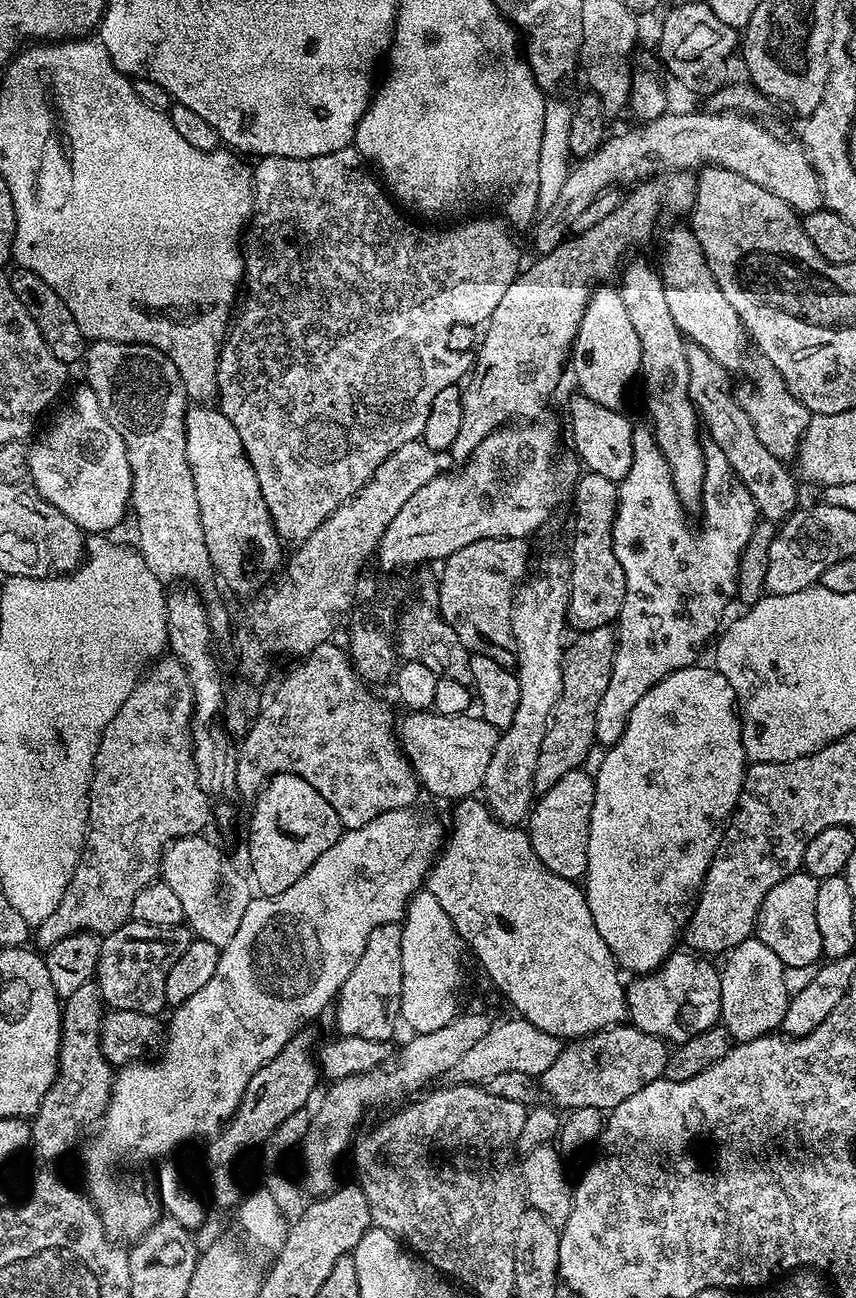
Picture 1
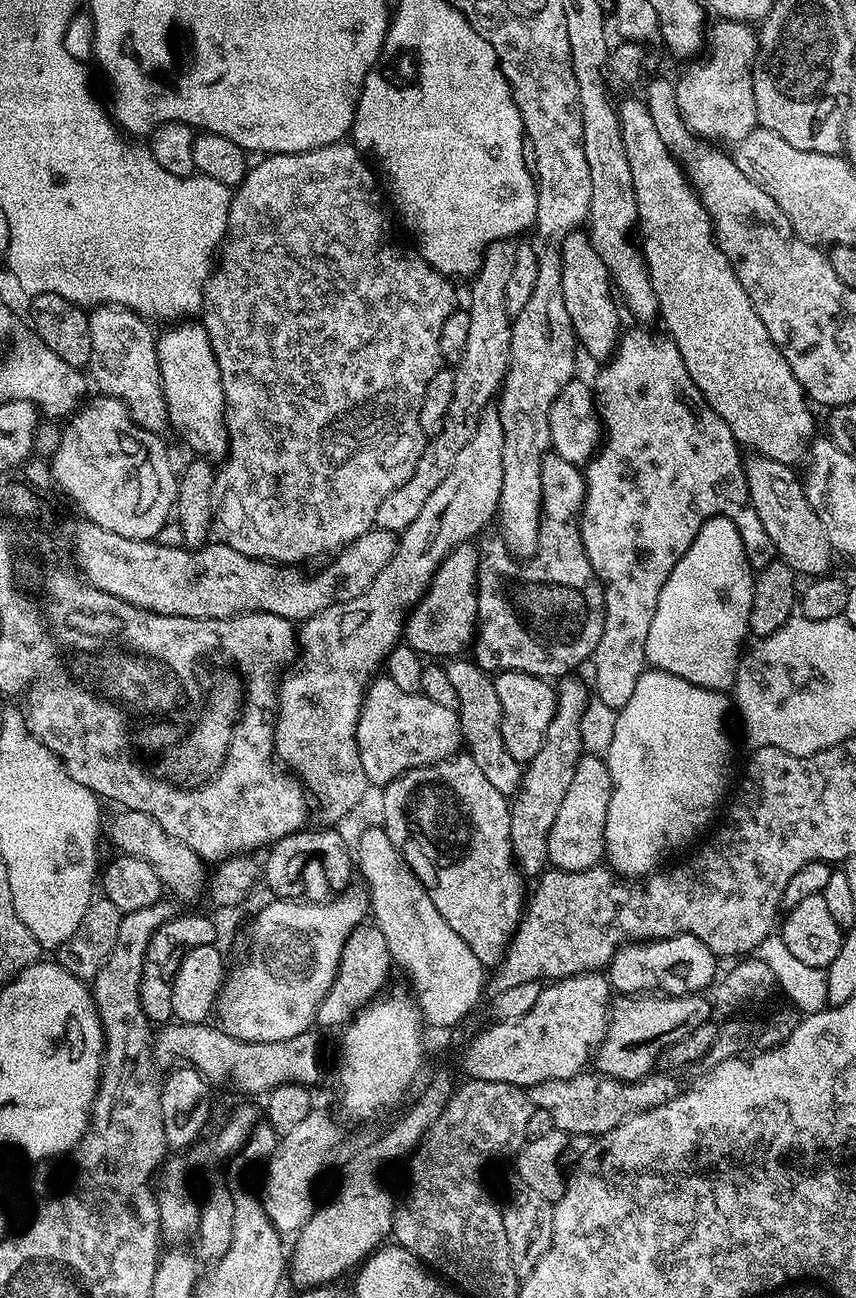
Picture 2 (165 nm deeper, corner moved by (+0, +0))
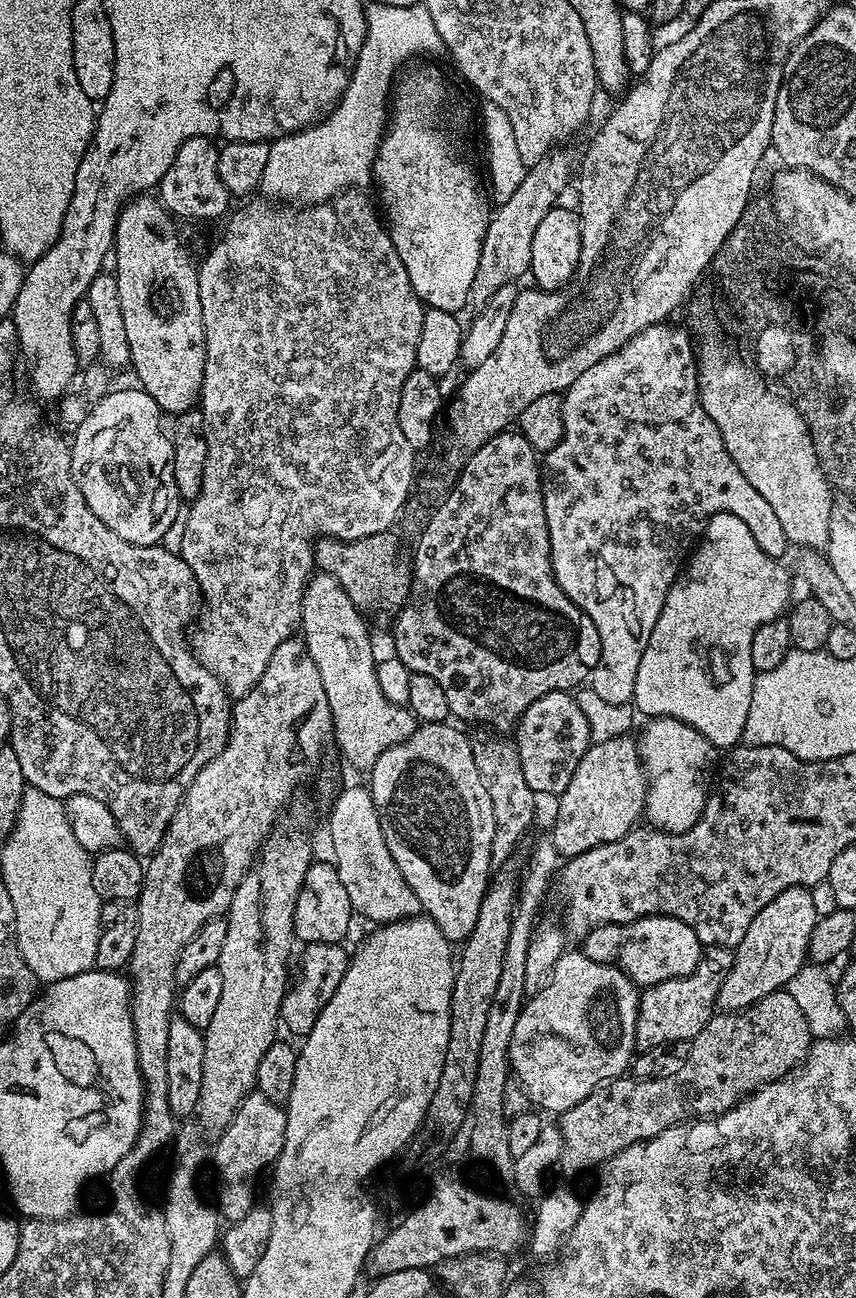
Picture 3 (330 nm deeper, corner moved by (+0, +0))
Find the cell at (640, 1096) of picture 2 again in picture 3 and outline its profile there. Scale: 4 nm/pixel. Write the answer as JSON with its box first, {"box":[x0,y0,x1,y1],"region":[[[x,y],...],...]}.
{"box":[558,990,814,1176],"region":[[[781,990],[766,994],[766,998],[762,998],[750,1008],[745,1008],[743,1012],[713,1015],[711,1022],[691,1042],[690,1054],[674,1075],[657,1076],[654,1080],[635,1078],[608,1080],[590,1094],[586,1094],[586,1098],[582,1098],[578,1106],[570,1106],[570,1110],[559,1113],[562,1159],[558,1168],[568,1176],[580,1176],[591,1168],[596,1170],[607,1164],[634,1142],[649,1140],[662,1134],[662,1130],[675,1128],[697,1118],[722,1115],[745,1096],[752,1095],[767,1084],[783,1081],[785,1077],[795,1072],[808,1056],[814,1037],[808,1029],[806,1015],[802,1014],[801,1007],[787,991]]]}

